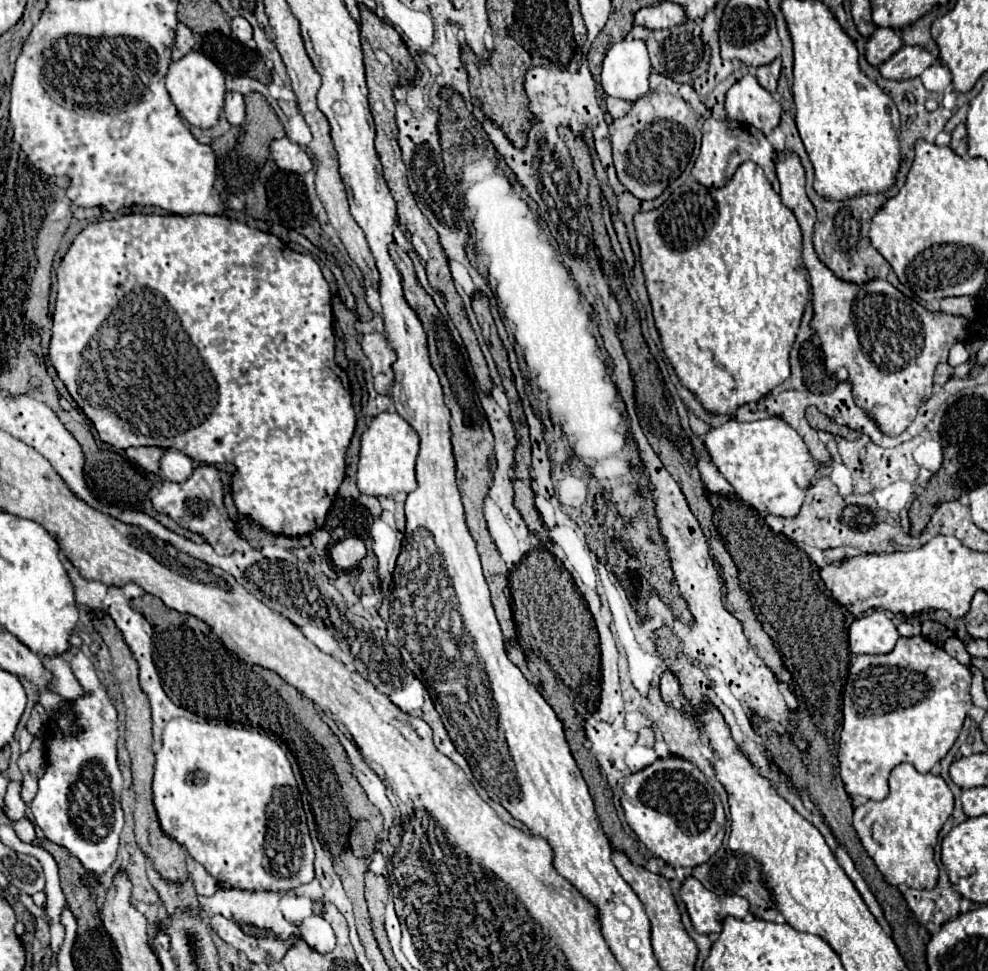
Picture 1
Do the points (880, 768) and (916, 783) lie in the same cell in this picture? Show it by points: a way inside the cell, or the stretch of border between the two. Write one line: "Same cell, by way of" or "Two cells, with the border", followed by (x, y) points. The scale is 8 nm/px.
Two cells, with the border (863, 804), (866, 804), (869, 799), (880, 801), (886, 798), (889, 794), (890, 774), (898, 764), (913, 764), (916, 770), (921, 773), (934, 772)

